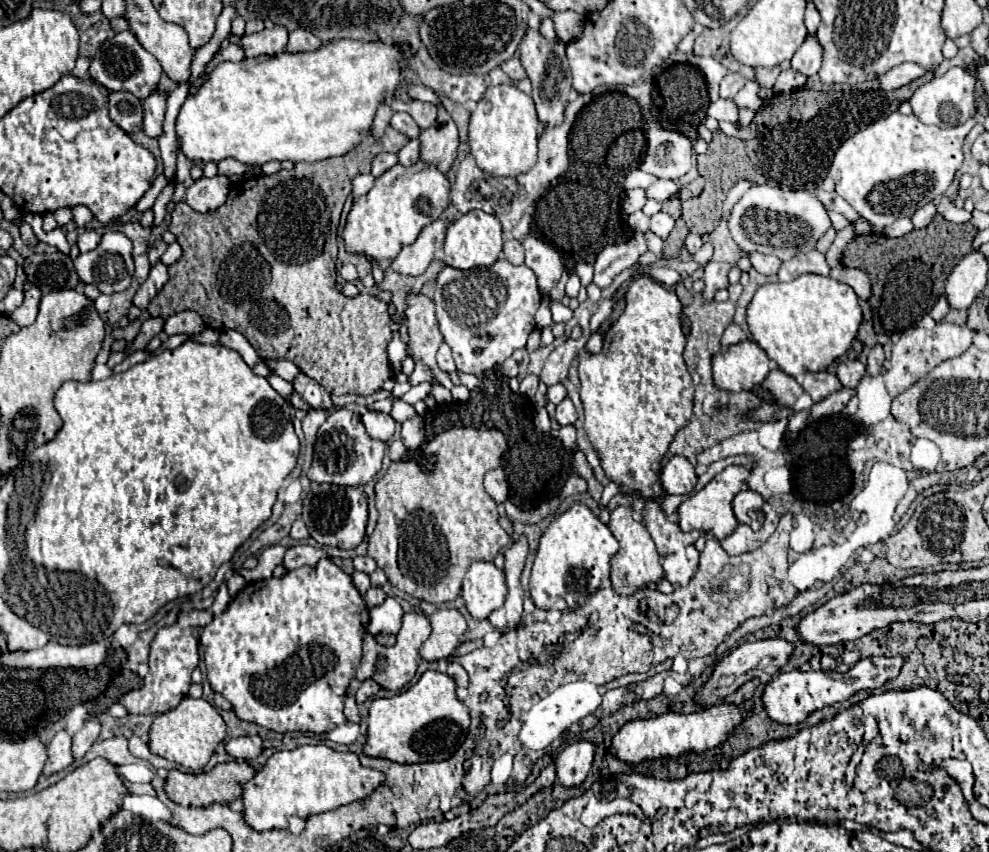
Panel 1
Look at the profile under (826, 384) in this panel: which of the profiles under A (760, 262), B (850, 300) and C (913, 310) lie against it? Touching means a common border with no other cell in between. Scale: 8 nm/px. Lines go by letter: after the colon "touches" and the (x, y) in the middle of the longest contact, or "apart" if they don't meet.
A: apart
B: touches (811, 371)
C: apart

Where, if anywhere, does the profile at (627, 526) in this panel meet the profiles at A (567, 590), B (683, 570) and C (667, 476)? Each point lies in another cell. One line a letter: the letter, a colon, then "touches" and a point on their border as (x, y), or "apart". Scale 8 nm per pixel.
A: touches (615, 552)
B: touches (661, 566)
C: apart

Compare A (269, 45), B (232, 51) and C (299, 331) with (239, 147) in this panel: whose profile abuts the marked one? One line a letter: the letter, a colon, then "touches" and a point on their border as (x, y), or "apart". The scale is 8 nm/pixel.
A: touches (265, 54)
B: touches (225, 61)
C: touches (333, 156)

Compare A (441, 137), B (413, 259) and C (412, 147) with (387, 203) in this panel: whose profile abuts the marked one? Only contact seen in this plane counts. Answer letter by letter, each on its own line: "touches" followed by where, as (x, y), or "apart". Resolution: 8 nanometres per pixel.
A: touches (435, 165)
B: touches (415, 238)
C: touches (408, 166)

